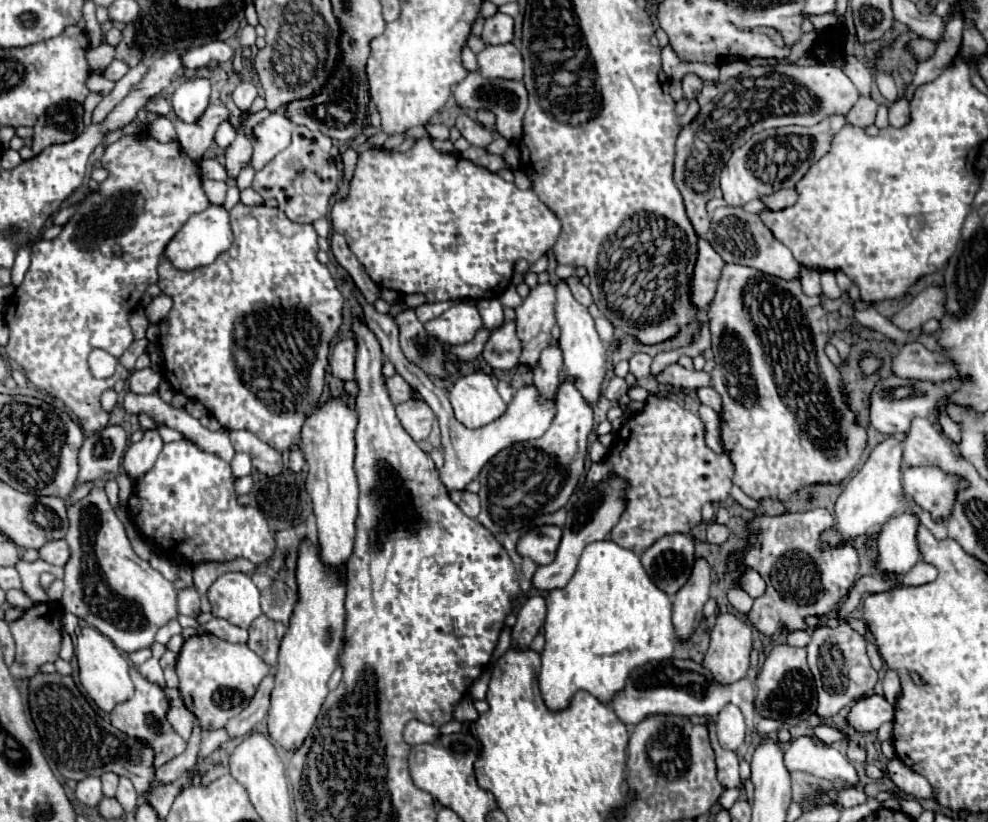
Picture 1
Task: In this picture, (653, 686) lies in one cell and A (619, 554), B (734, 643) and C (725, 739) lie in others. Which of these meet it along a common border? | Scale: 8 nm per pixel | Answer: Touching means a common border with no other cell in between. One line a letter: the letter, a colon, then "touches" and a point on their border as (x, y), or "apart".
A: touches (634, 669)
B: touches (717, 680)
C: touches (736, 706)

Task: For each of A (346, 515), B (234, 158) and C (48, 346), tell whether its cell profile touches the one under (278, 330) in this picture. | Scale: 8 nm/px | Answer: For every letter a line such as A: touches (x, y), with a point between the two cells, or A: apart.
A: touches (304, 423)
B: apart
C: touches (157, 270)

